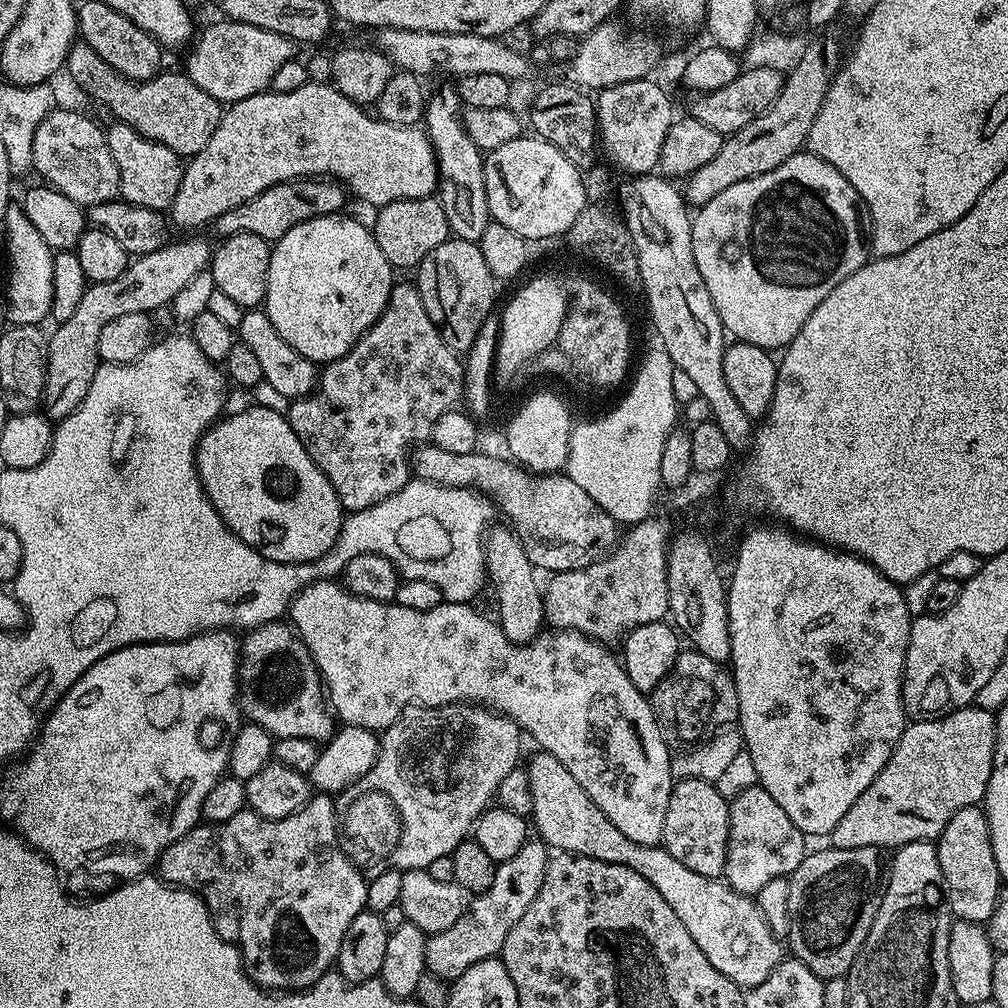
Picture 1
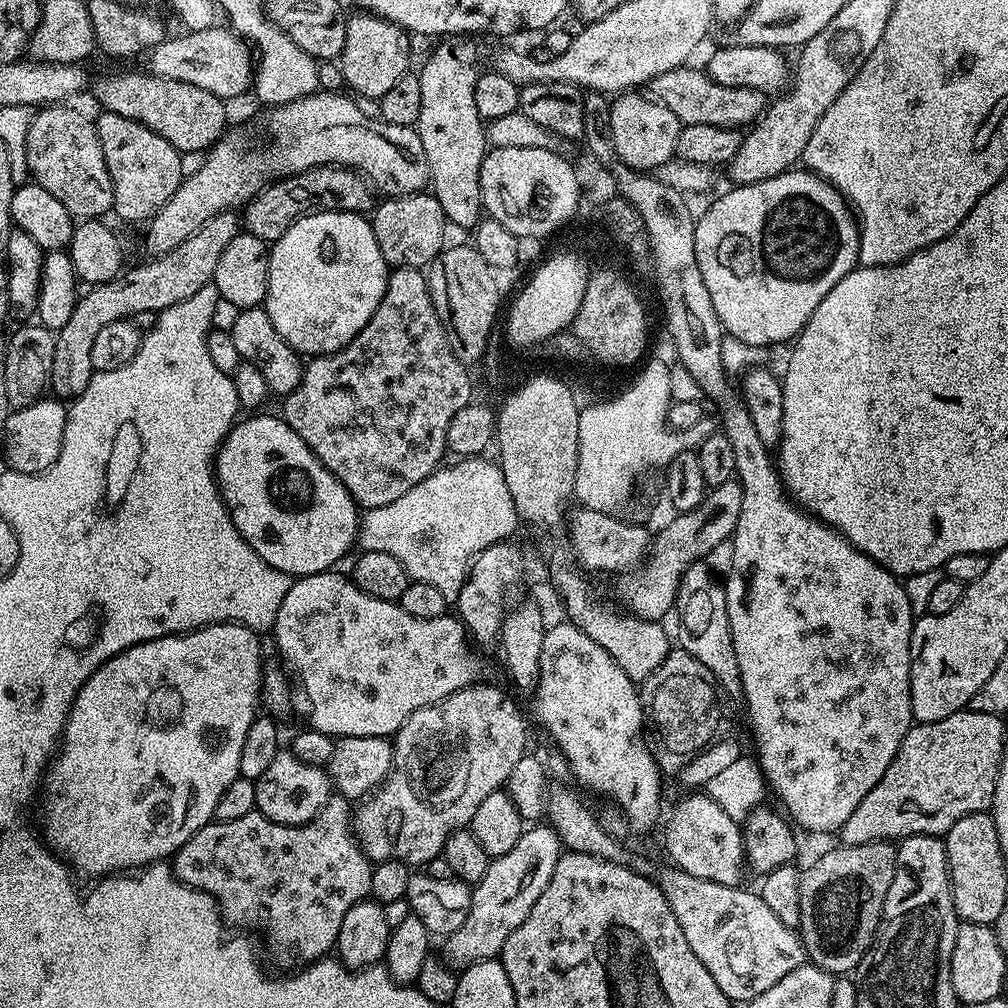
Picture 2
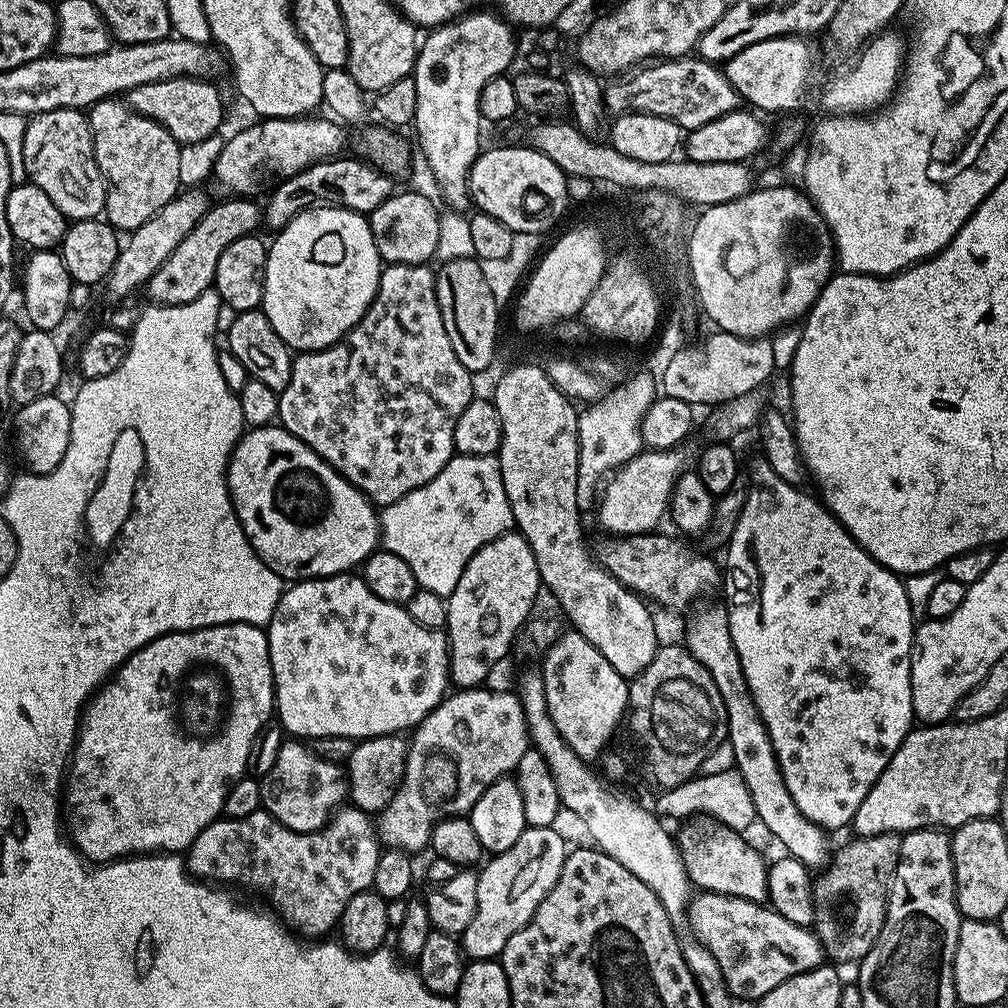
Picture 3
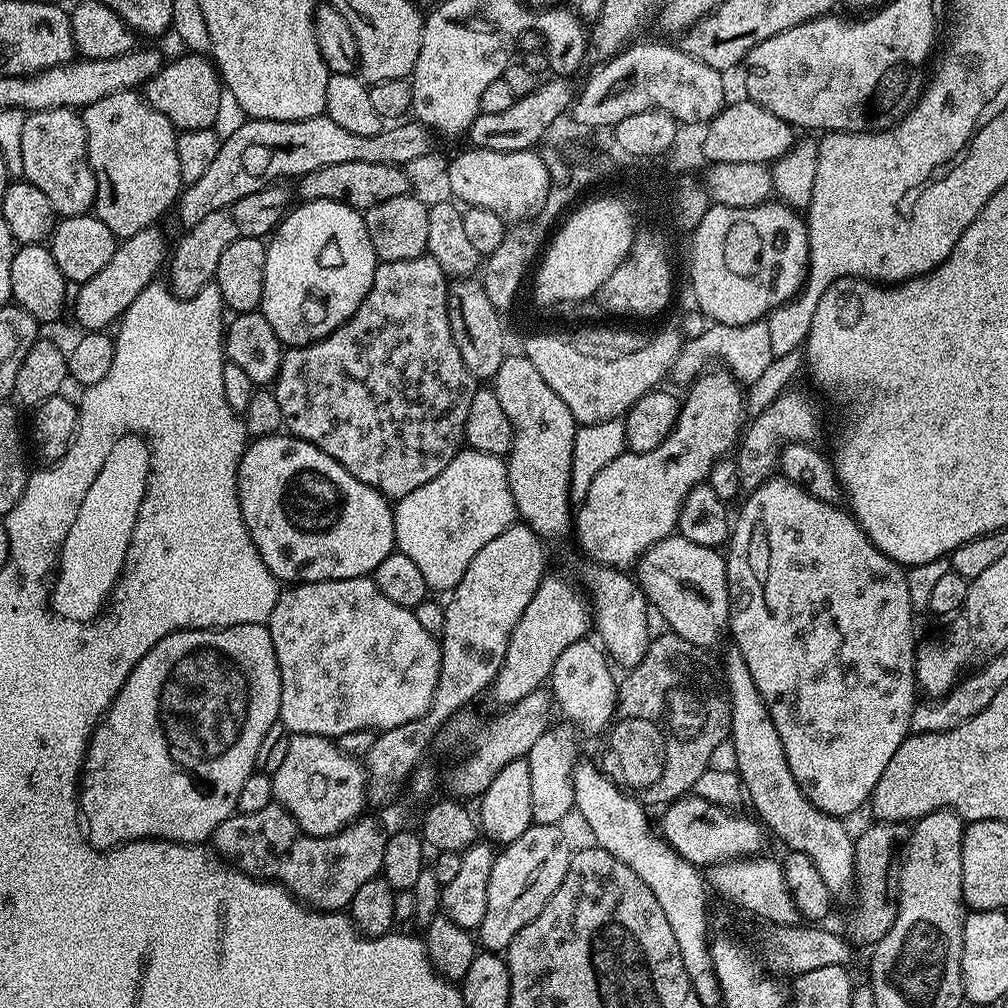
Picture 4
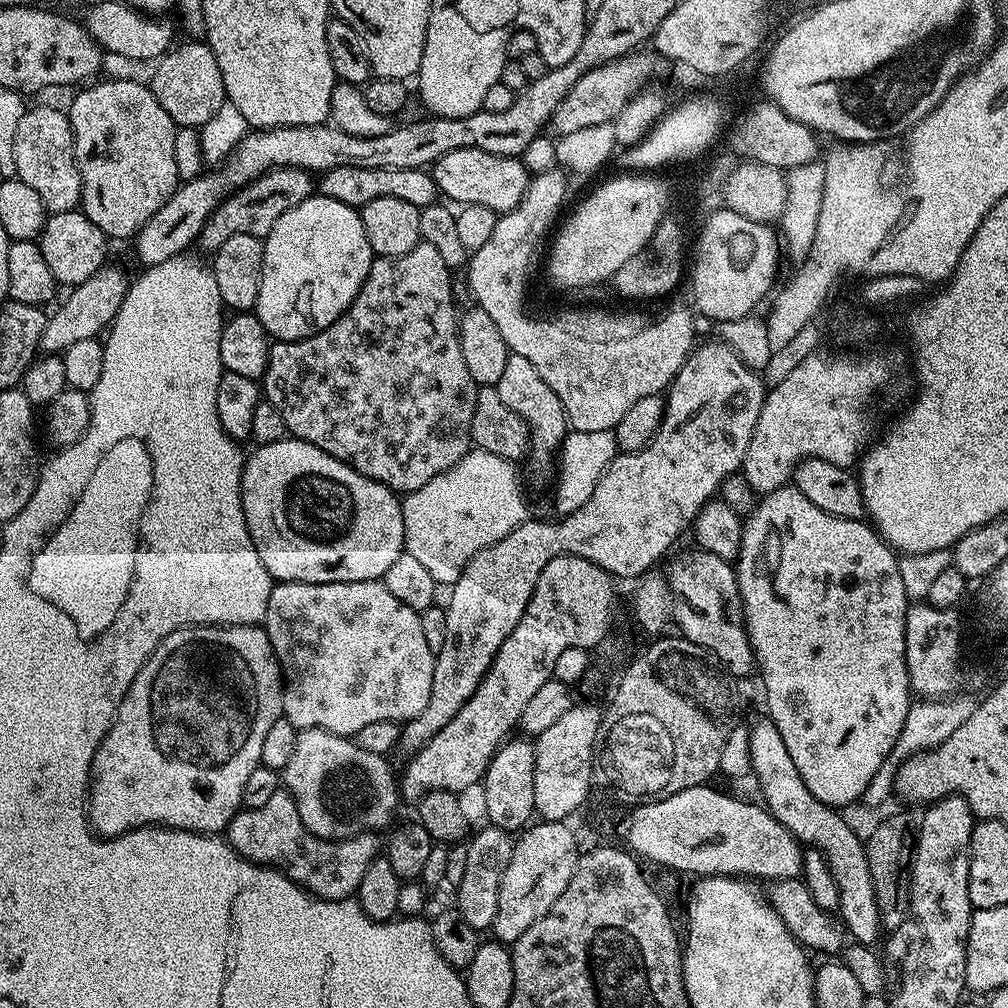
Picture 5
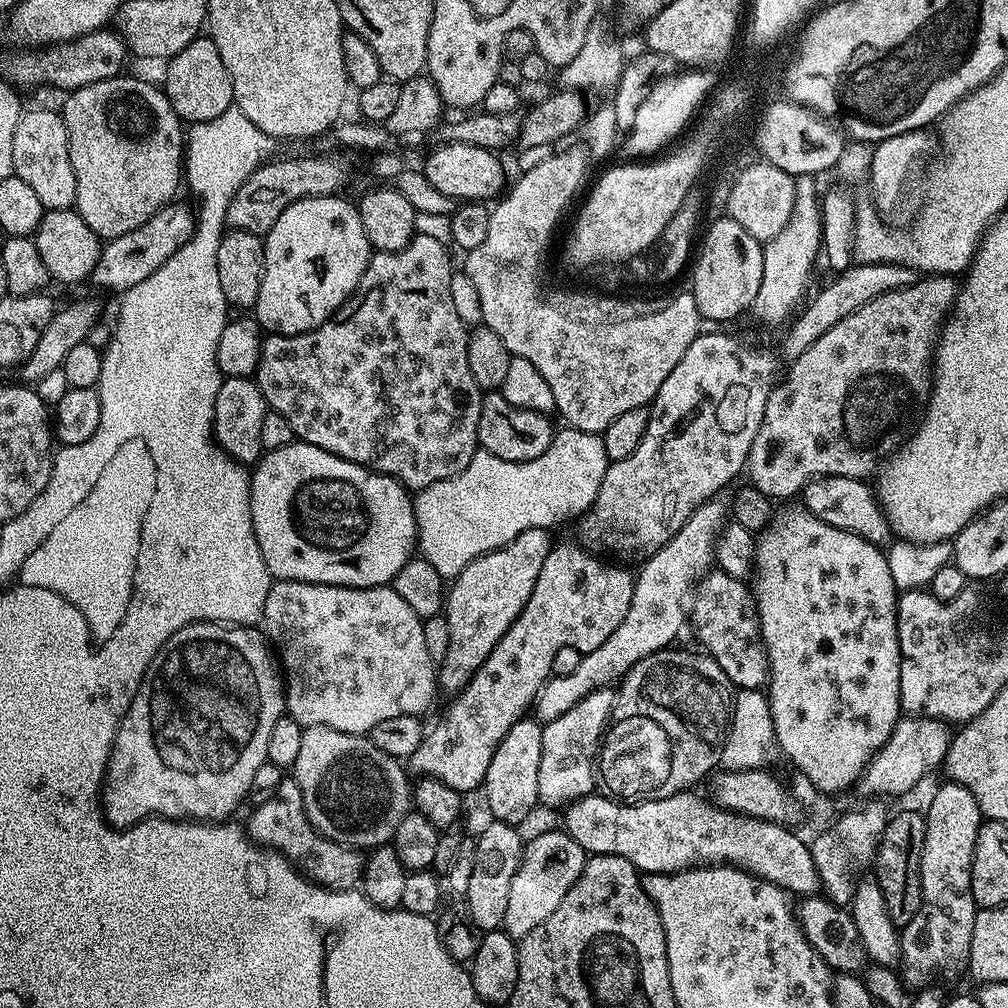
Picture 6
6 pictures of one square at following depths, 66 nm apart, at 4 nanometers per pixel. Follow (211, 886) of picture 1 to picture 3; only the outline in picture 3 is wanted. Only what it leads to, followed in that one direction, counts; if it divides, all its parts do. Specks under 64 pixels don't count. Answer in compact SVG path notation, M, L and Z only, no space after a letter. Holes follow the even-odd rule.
M341 807L324 827L314 830L313 832L290 830L286 826L279 824L268 812L261 810L250 814L246 818L238 818L237 820L221 818L215 820L210 826L206 826L206 830L202 830L202 834L198 834L198 838L194 838L194 842L186 849L186 863L188 865L188 871L192 873L193 877L205 882L223 882L225 885L241 884L242 887L253 888L256 892L268 892L269 898L276 903L276 905L274 905L275 911L280 913L283 919L287 921L297 933L307 934L312 938L320 938L325 934L331 933L328 931L330 931L331 928L333 931L333 929L339 925L342 914L346 910L346 902L350 902L350 898L354 898L354 894L367 892L372 888L374 870L378 870L378 858L380 857L381 851L382 845L378 839L378 828L374 823L373 817L358 807Z

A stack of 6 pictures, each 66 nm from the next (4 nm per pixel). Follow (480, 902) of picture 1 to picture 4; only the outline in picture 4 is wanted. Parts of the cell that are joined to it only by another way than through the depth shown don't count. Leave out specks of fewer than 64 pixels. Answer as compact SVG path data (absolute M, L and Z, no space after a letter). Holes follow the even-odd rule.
M533 823L513 844L505 844L496 852L494 870L490 872L490 886L486 900L486 918L478 929L478 944L481 949L497 954L503 953L514 942L514 934L522 930L538 914L542 906L550 902L550 894L562 886L566 870L572 861L573 849L568 848L563 827L554 824Z

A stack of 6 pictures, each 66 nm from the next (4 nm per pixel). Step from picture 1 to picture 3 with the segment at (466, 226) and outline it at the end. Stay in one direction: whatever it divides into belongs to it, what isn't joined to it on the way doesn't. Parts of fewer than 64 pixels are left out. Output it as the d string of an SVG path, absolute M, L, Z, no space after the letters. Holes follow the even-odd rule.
M472 10L463 16L456 17L455 20L450 20L446 24L439 25L427 33L428 37L423 37L422 43L419 45L416 54L416 66L414 75L416 77L416 85L418 86L418 110L416 111L416 119L414 121L414 129L416 128L416 136L420 139L420 148L424 151L424 156L428 159L428 168L432 171L432 176L436 179L436 184L440 187L440 192L444 195L444 200L452 208L469 207L470 197L468 194L468 175L476 157L482 151L480 145L480 124L482 125L482 117L480 107L478 106L478 98L482 94L482 86L486 86L486 82L495 76L503 76L509 71L508 67L512 64L512 59L516 56L516 36L513 25L499 15L493 14L491 11L480 12L481 10Z

